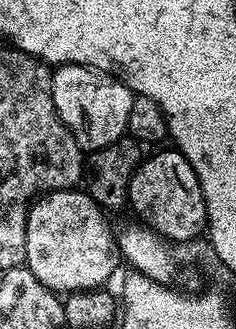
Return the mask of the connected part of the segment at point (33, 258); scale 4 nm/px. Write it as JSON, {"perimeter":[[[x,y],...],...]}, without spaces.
{"perimeter":[[[75,188],[58,189],[45,193],[39,199],[33,200],[28,211],[26,223],[26,267],[40,282],[57,295],[67,295],[82,292],[85,289],[97,290],[107,286],[112,272],[118,262],[118,243],[114,231],[108,227],[105,210],[97,205],[96,200],[87,191],[77,191]]]}

